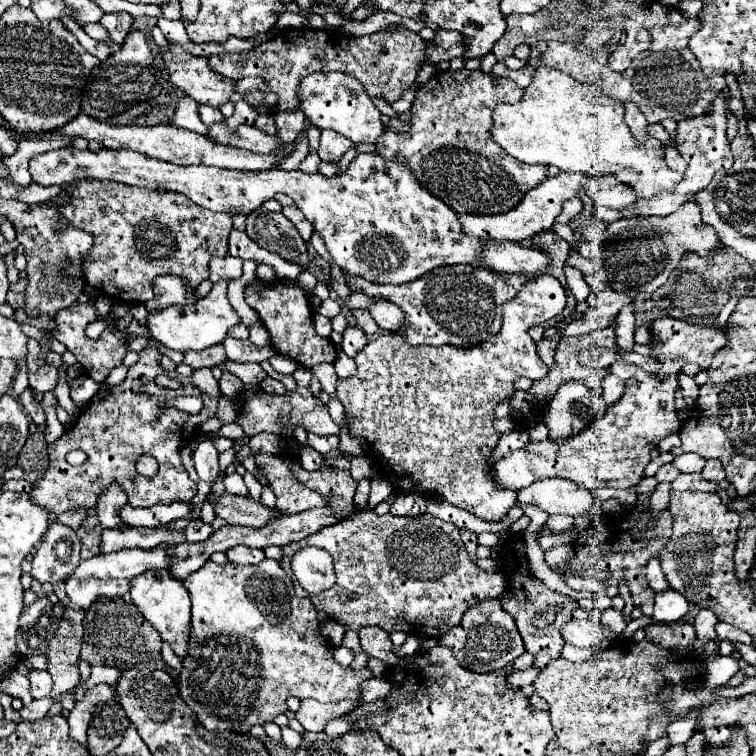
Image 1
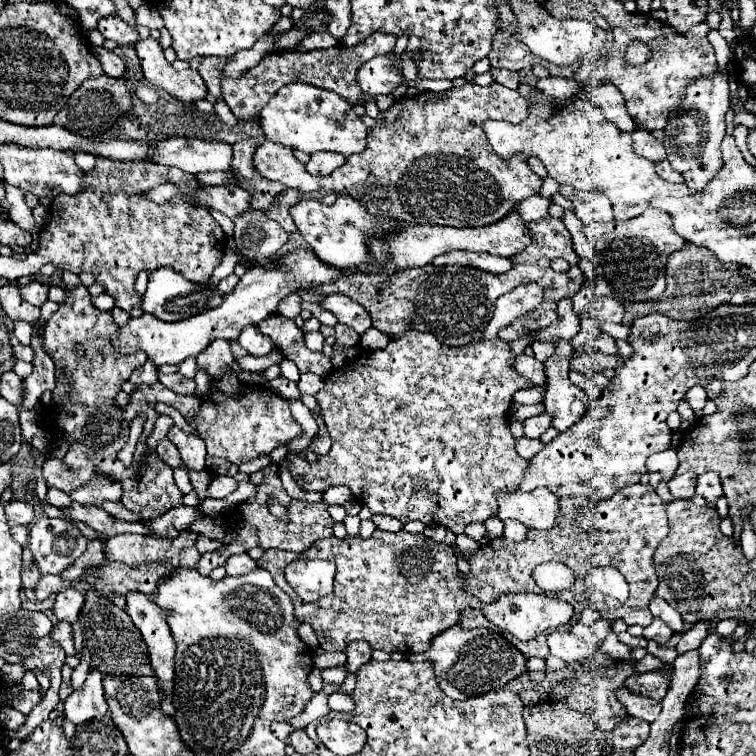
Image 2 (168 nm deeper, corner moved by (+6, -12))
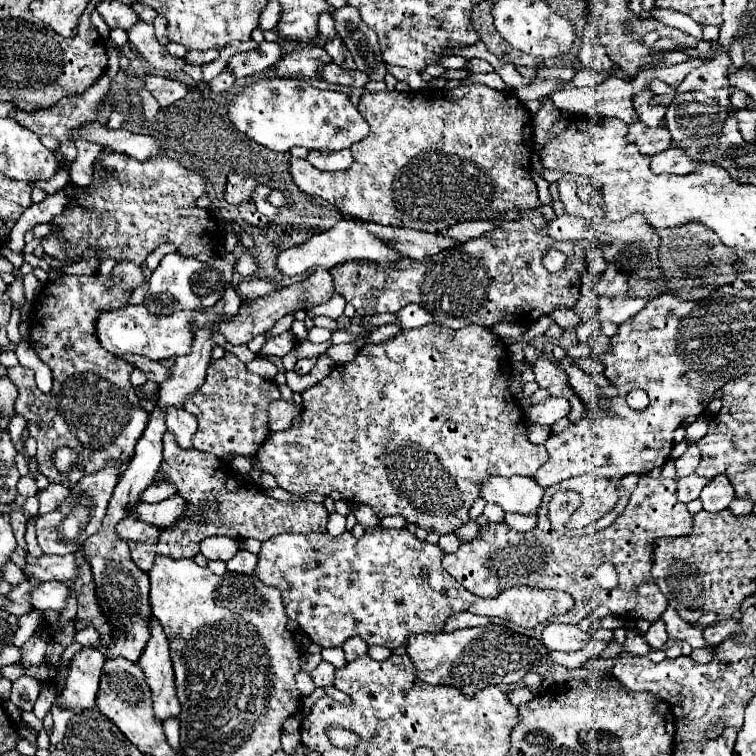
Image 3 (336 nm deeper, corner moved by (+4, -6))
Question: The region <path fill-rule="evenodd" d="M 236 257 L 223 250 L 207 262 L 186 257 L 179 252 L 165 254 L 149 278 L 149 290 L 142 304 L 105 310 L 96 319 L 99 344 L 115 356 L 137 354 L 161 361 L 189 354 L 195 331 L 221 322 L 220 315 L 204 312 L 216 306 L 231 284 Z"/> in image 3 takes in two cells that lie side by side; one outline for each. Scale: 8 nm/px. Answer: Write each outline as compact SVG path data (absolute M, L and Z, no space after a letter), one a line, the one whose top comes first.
M223 250L207 262L200 262L195 258L186 257L179 252L165 254L159 266L149 278L149 290L142 303L150 314L165 315L184 310L210 309L216 306L224 295L225 289L231 284L231 279L236 270L236 257Z
M128 304L124 308L99 313L96 319L96 336L99 344L115 356L131 353L161 361L189 354L195 331L220 322L220 315L200 310L184 310L165 316L150 314L143 304Z

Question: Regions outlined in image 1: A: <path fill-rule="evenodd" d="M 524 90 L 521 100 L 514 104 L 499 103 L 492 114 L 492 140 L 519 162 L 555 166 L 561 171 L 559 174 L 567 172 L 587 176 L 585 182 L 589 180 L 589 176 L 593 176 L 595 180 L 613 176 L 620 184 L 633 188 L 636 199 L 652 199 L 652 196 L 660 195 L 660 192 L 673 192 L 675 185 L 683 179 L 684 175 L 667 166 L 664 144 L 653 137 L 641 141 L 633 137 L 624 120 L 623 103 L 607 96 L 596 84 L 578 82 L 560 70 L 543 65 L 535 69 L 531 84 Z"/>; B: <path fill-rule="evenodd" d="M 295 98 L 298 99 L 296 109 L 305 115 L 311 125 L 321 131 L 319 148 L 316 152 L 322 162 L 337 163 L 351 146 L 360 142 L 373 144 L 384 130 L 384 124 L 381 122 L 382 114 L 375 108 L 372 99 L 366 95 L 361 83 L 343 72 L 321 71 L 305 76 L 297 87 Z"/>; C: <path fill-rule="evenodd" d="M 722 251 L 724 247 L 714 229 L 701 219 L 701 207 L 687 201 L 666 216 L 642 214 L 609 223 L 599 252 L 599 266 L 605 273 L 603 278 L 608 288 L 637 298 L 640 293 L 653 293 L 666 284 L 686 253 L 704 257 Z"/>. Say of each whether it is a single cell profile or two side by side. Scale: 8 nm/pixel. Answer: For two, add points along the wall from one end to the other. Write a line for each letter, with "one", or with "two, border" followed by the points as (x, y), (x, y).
A: one
B: two, border (321, 131), (326, 128), (334, 130), (354, 144)
C: one

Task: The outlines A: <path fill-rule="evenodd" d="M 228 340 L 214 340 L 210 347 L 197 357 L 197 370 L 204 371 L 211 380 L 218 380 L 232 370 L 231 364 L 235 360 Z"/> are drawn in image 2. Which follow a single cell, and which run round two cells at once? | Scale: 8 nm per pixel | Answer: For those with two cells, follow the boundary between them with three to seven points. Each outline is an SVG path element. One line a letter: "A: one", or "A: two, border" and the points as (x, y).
A: one

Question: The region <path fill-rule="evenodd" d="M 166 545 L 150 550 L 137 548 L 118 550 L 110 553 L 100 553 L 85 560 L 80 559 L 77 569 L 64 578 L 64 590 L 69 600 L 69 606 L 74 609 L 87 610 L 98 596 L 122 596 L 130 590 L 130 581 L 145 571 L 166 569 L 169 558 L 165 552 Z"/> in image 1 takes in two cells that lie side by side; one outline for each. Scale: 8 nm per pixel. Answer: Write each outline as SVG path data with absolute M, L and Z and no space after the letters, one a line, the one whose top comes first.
M166 545L150 550L124 549L80 559L77 569L65 576L64 581L87 578L131 581L145 571L166 569L169 566L169 558L165 548Z
M68 579L64 581L64 590L69 606L87 610L98 596L122 596L130 590L130 581L122 579Z

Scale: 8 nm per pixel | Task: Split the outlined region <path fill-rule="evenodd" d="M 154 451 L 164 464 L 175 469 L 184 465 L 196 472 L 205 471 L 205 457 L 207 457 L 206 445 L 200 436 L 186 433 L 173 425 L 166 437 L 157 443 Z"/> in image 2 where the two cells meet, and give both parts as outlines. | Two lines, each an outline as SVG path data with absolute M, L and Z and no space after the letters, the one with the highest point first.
M173 425L166 436L172 439L172 443L178 448L183 465L196 472L205 471L205 457L207 457L206 445L200 436L186 433Z
M163 437L162 440L157 443L157 447L155 447L154 451L157 452L157 455L159 455L160 460L164 462L164 464L171 466L173 469L183 464L178 448L172 443L172 439Z

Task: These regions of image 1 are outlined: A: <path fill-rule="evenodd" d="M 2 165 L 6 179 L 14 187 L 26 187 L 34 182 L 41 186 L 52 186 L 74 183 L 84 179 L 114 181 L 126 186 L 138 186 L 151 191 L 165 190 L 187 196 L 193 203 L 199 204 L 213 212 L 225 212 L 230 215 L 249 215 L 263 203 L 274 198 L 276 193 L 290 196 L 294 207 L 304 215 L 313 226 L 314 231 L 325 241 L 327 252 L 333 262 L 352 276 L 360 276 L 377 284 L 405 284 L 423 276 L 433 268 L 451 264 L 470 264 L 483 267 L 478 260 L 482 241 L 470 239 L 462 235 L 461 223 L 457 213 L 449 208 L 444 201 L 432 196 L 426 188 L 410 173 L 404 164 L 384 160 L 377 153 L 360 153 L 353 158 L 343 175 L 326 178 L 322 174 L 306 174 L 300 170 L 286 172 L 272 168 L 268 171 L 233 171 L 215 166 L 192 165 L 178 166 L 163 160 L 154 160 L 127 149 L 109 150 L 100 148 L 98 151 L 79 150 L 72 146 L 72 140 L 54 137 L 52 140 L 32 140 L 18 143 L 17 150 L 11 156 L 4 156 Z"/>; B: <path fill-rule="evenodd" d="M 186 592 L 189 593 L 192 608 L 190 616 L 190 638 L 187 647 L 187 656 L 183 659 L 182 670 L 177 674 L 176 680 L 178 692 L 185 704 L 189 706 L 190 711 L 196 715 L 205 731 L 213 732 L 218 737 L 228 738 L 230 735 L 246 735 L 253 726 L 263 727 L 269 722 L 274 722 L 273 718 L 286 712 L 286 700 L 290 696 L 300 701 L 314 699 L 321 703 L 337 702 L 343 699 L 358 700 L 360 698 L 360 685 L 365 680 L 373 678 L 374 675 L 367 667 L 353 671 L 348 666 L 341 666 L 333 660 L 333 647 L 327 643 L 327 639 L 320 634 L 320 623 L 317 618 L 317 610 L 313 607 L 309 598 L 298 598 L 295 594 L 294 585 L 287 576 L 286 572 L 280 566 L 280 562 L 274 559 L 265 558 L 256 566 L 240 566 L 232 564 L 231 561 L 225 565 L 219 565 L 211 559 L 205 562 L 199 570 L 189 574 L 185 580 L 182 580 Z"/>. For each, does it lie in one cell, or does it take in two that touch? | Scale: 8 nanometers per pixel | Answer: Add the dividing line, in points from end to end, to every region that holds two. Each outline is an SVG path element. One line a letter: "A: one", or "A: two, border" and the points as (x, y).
A: two, border (71, 145), (36, 152), (28, 160), (28, 172), (32, 181)
B: one

